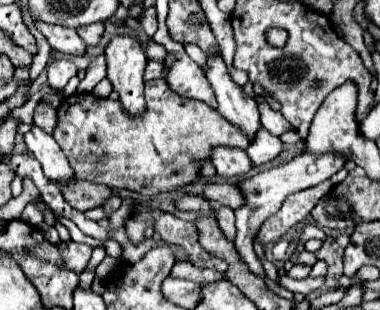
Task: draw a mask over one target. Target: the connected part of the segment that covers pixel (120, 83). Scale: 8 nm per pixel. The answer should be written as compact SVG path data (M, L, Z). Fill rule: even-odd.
M114 35L104 49L108 79L120 93L122 107L130 115L144 111L144 67L148 63L142 45L130 35Z

